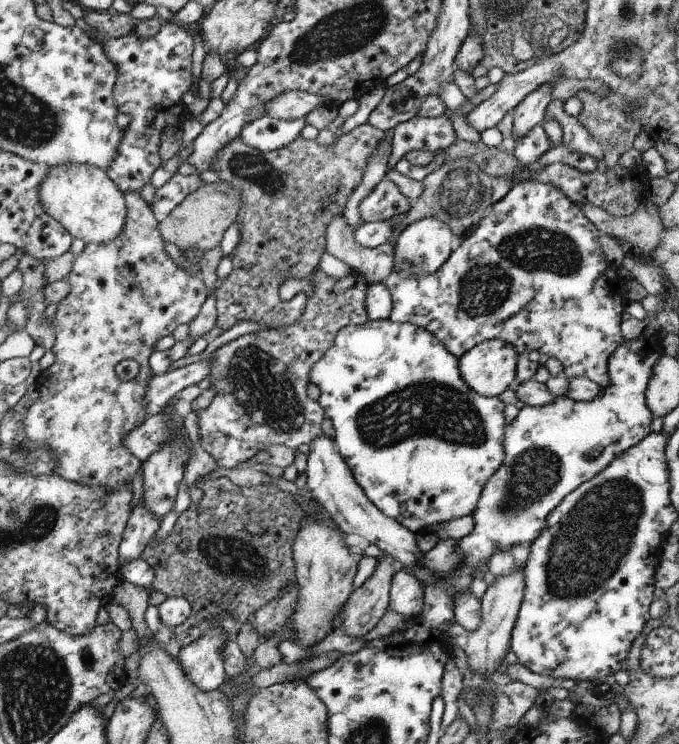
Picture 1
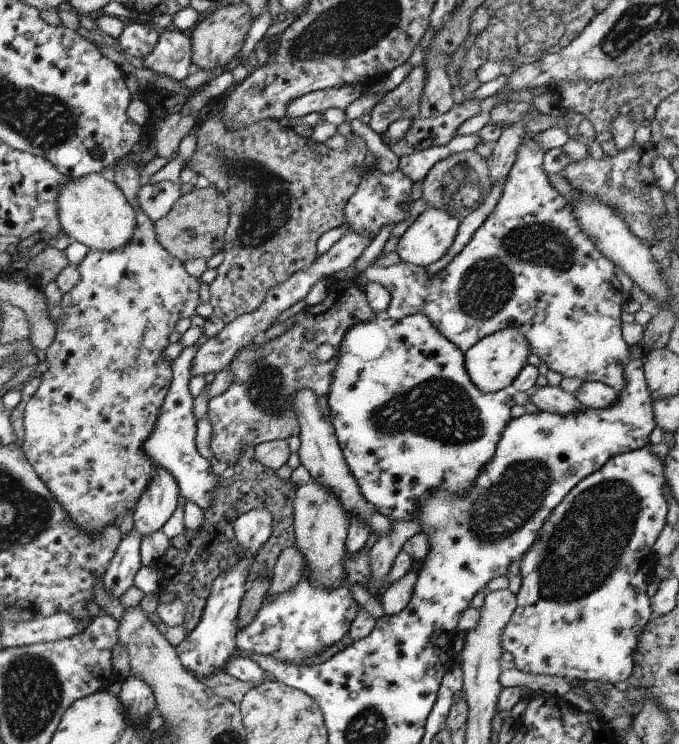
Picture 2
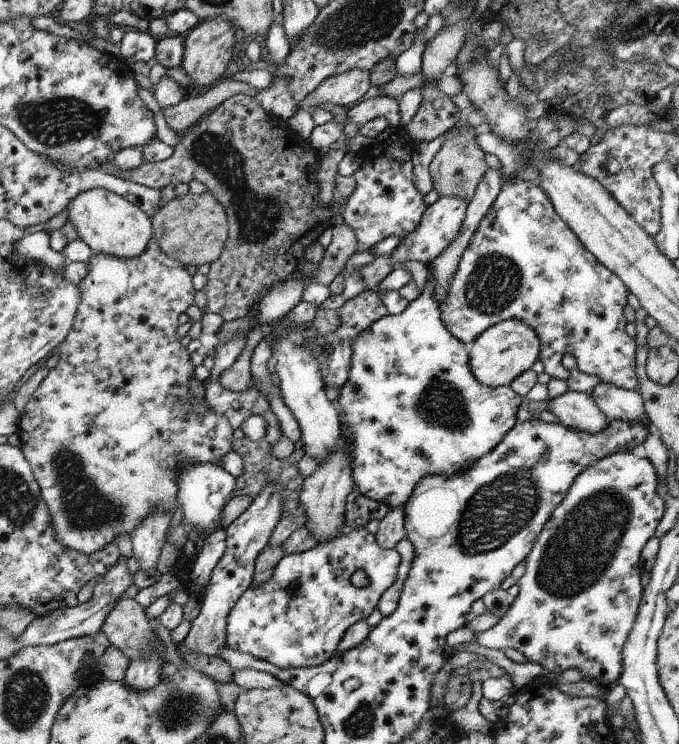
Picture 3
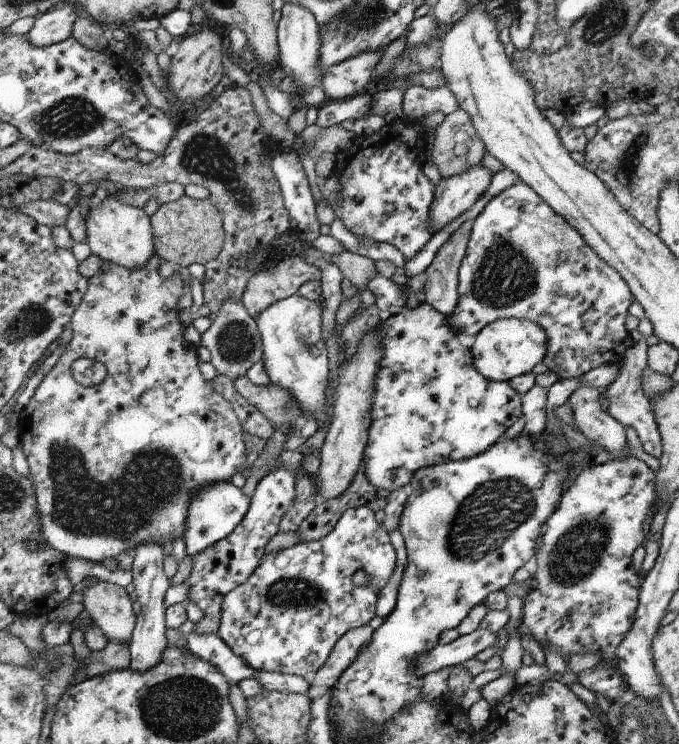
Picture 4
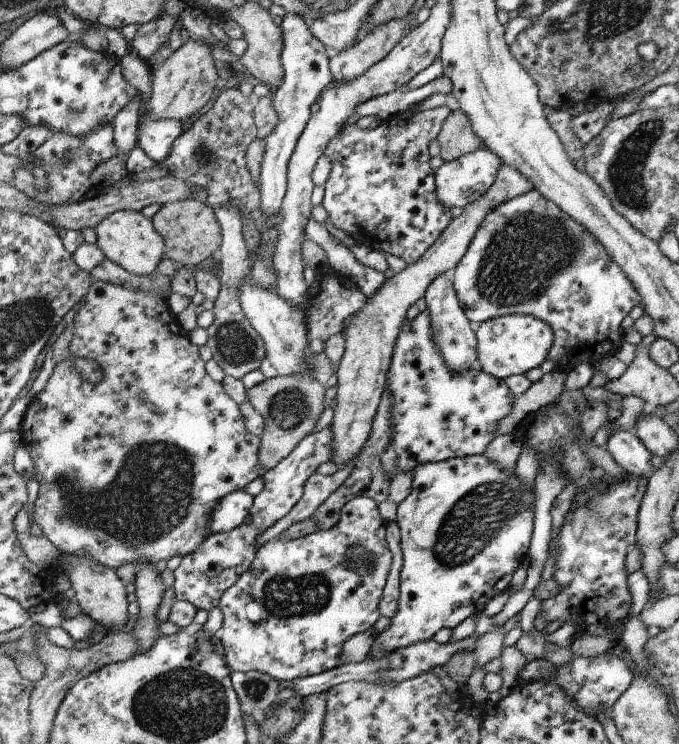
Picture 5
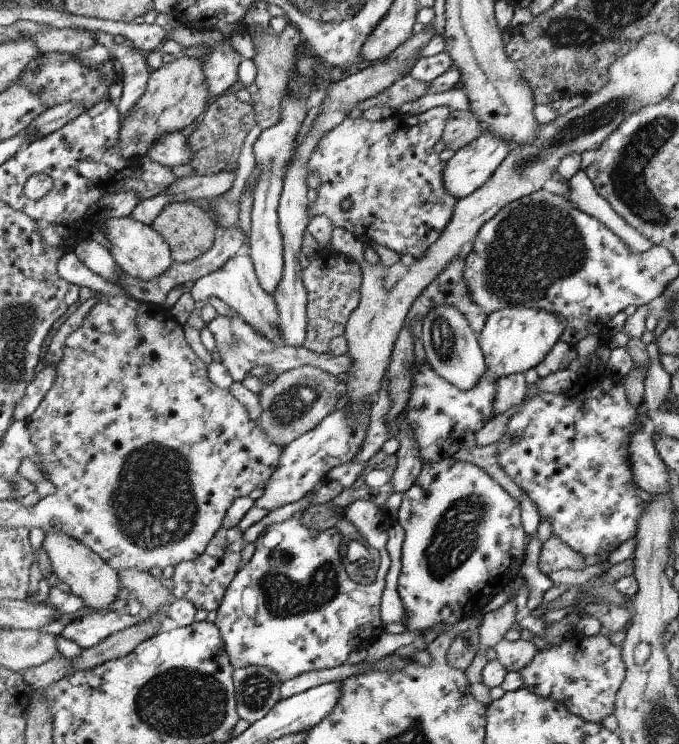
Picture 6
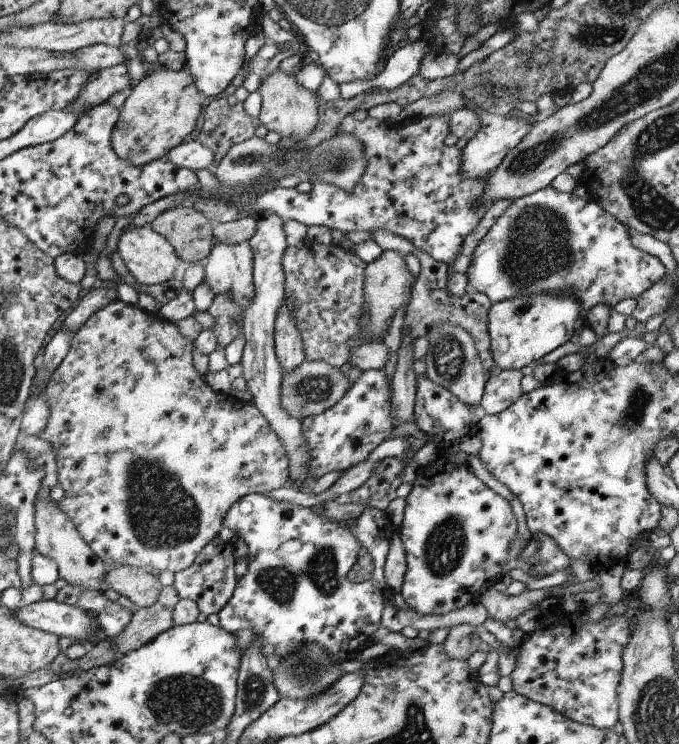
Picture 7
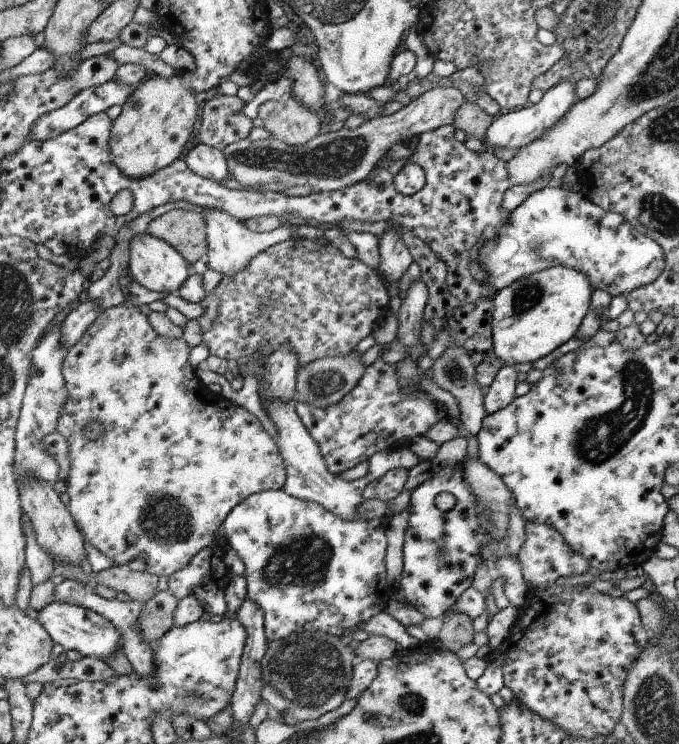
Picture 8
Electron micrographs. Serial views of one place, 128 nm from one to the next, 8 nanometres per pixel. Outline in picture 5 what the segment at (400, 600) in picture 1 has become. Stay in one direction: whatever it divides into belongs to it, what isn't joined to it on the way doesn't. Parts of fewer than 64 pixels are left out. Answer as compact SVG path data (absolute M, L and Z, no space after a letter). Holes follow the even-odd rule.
M394 521L388 526L388 532L386 532L386 542L388 542L387 545L392 553L393 560L379 602L379 613L381 616L388 616L388 618L392 618L396 614L399 604L400 573L403 567L400 536L400 527L397 525L397 521Z

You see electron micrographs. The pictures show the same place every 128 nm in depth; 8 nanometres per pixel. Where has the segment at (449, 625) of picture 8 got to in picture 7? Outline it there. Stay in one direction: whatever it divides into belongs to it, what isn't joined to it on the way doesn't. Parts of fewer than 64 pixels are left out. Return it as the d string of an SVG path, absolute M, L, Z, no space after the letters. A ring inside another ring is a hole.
M461 624L450 627L450 632L442 644L450 658L467 661L474 652L478 652L481 643L477 628L469 624Z

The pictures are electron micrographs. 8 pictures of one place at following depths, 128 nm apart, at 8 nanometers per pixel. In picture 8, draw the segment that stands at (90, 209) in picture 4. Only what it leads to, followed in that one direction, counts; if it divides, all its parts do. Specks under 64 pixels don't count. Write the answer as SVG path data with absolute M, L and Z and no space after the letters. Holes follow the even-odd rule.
M148 232L136 234L130 242L130 258L128 271L140 286L151 291L176 293L181 284L190 276L190 263L168 242Z

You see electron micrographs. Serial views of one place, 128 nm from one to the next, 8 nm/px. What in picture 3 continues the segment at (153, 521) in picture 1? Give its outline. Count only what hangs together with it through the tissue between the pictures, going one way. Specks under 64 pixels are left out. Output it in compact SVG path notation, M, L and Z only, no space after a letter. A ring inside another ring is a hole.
M121 556L120 560L110 570L106 570L102 582L96 584L92 598L88 602L72 608L54 610L44 616L37 616L30 624L30 627L26 628L15 639L15 642L18 642L19 648L36 645L53 645L68 639L96 634L98 630L101 630L101 626L104 624L106 617L112 612L112 608L116 606L116 602L134 584L127 564L128 559Z

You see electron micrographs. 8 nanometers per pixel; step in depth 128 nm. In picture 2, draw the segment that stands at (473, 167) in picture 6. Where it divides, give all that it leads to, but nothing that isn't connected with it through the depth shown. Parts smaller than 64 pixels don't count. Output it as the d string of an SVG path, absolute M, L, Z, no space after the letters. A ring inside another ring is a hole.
M426 209L399 238L396 252L399 254L400 260L424 268L438 262L444 254L448 254L460 223L456 216L452 216L444 210Z

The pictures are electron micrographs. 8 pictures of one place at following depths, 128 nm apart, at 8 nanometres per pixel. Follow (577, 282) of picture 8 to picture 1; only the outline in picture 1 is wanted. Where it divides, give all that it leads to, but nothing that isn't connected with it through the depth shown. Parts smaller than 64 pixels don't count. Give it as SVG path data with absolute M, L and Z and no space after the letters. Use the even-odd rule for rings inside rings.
M487 340L459 358L462 380L480 396L500 396L512 388L516 378L518 352L501 340Z

